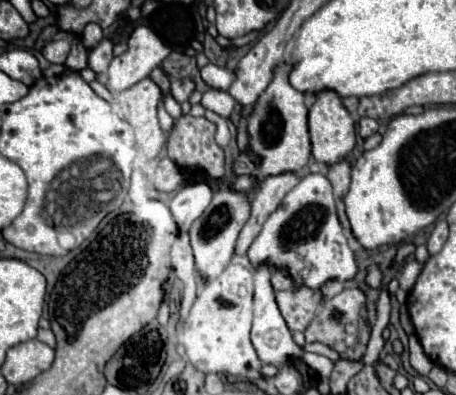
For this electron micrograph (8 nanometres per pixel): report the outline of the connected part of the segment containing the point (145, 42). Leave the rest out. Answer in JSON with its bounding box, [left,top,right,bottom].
[106,26,171,96]

